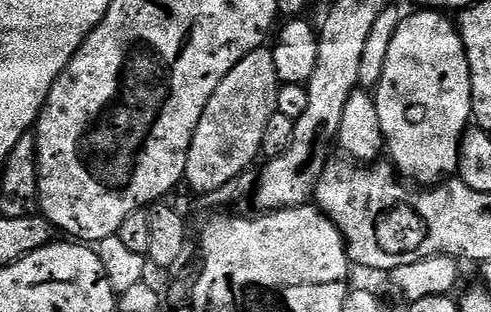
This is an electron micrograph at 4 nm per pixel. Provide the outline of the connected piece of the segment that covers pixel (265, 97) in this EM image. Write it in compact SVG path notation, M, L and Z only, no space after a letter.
M267 46L246 53L246 57L242 57L242 61L238 61L238 65L234 65L234 69L226 73L226 77L222 77L222 85L214 89L214 97L206 101L202 121L198 121L198 129L194 129L194 137L190 141L183 182L189 183L201 197L207 197L218 189L222 189L226 181L238 177L238 173L253 166L260 155L262 132L266 130L270 117L276 112L276 102L281 86L278 73L274 69L274 57Z

